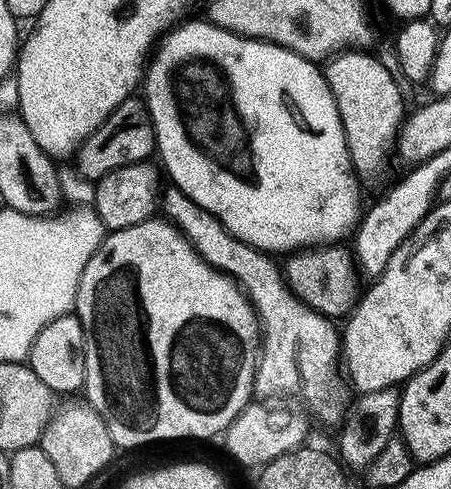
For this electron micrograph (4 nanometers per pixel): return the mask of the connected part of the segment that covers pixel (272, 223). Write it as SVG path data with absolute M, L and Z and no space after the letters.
M209 20L190 21L183 21L162 35L146 63L144 77L140 83L140 94L154 125L154 145L157 157L162 157L160 166L165 177L170 177L174 181L171 183L177 189L183 190L193 202L200 204L200 208L212 212L212 216L216 216L223 228L232 236L271 256L279 256L278 254L282 253L285 255L287 252L297 252L303 248L341 243L342 237L346 233L347 237L360 221L357 182L359 179L356 177L354 167L350 165L344 124L340 120L332 88L326 83L325 73L309 58L302 58L283 46L261 42L255 38L242 38L239 34L213 26Z

